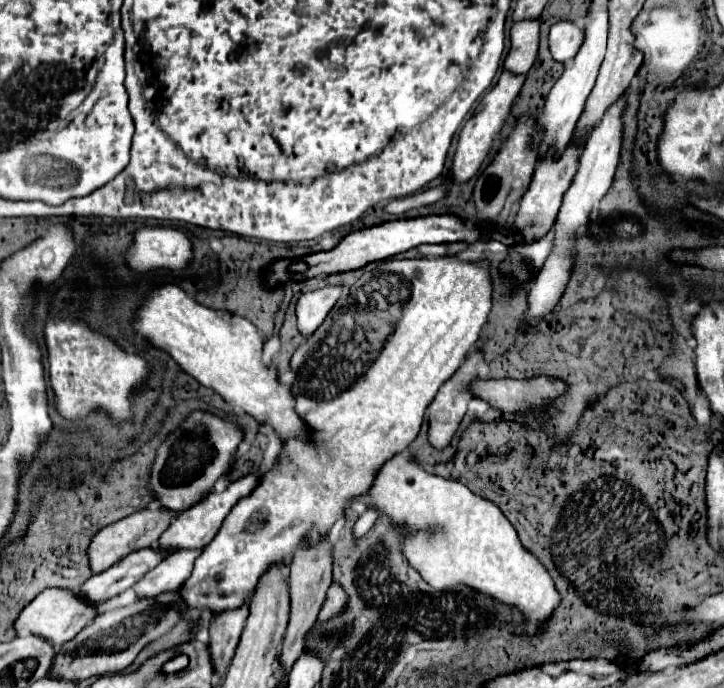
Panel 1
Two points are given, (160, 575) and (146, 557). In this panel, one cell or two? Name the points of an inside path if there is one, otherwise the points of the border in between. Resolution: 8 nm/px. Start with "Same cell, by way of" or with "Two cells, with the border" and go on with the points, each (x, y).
Two cells, with the border (132, 588), (139, 580), (143, 579), (143, 576), (147, 575), (147, 572), (153, 570), (167, 556), (170, 556), (171, 552)

